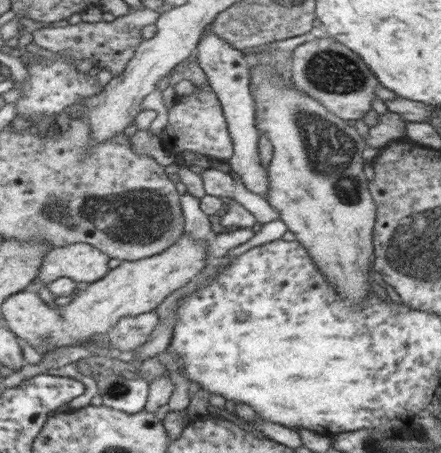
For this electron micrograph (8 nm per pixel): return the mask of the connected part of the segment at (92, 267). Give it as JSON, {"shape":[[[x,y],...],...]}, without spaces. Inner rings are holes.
{"shape":[[[86,242],[58,246],[44,256],[37,276],[44,284],[62,277],[71,278],[77,283],[93,283],[108,274],[110,259],[110,255]]]}

